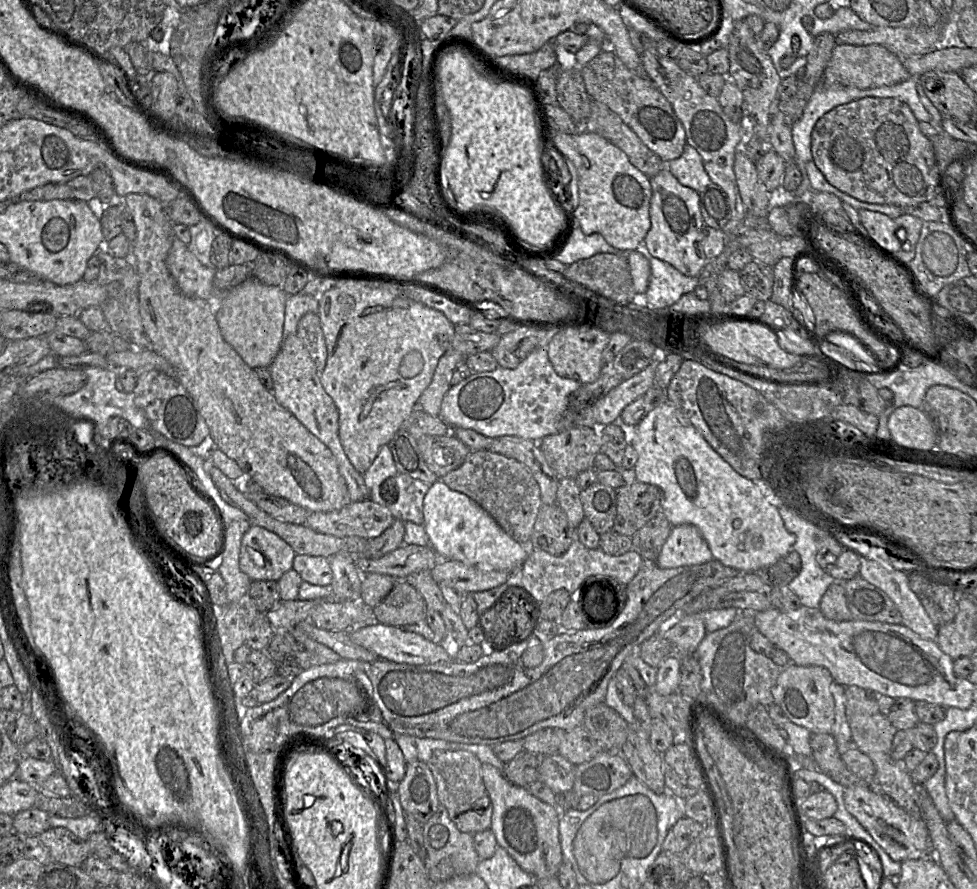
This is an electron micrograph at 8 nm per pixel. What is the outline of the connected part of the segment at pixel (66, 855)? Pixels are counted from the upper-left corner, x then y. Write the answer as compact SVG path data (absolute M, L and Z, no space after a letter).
M49 827L39 839L49 851L52 861L69 866L80 866L89 856L86 840L79 839L63 827Z

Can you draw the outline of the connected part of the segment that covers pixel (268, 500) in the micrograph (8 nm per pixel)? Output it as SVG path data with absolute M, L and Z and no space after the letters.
M245 492L248 499L272 517L287 523L303 525L310 512L288 500L263 493Z

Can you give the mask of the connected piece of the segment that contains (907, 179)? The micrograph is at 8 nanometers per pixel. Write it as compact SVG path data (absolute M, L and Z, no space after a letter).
M864 97L831 109L813 128L811 151L832 186L870 204L928 202L944 181L930 139L920 131L910 107L896 98Z

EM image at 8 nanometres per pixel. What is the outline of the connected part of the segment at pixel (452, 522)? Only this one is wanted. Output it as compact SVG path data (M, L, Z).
M440 479L430 485L423 499L423 527L429 545L440 560L516 572L528 556L527 546L514 540L476 501L451 490Z

